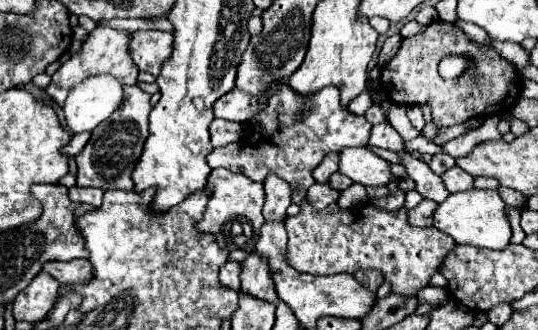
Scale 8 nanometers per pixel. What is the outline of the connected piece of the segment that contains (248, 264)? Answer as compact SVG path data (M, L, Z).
M251 253L243 261L243 271L241 271L241 293L251 295L255 299L263 299L269 303L277 303L279 297L273 289L273 279L269 277L269 269L265 269L265 261Z

